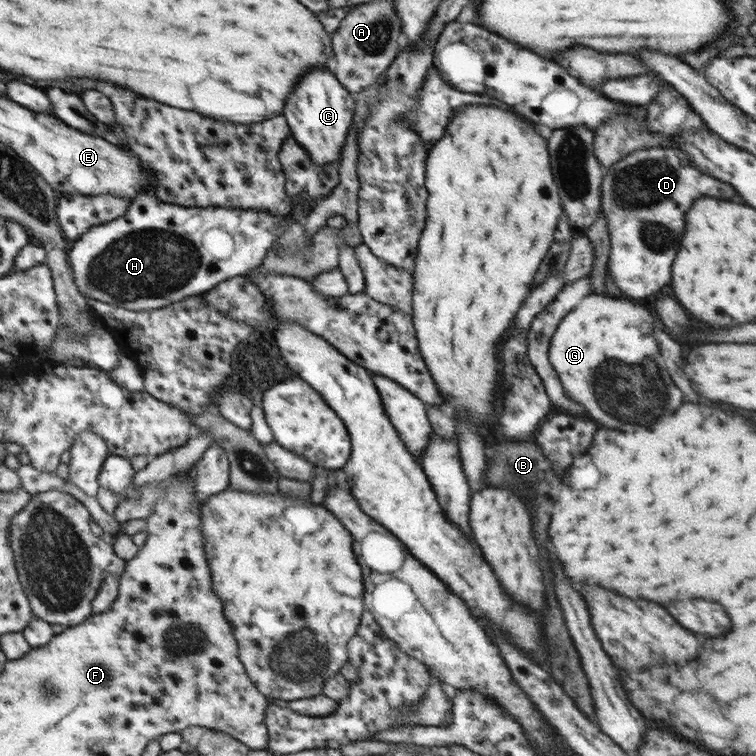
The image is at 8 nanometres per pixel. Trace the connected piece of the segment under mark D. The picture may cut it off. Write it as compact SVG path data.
M648 147L644 150L634 150L604 170L604 173L600 207L606 217L610 237L607 270L614 279L614 284L618 286L620 295L638 301L651 300L670 282L670 266L676 258L686 228L684 222L686 210L700 196L716 196L722 200L732 200L736 196L735 188L732 188L731 184L708 176L678 147Z

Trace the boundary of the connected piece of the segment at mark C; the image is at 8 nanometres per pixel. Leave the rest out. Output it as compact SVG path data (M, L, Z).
M316 68L300 82L300 88L296 88L288 102L285 115L293 137L307 148L315 162L320 166L339 163L350 134L352 118L355 118L354 100L348 89L344 90L342 82L328 72L328 68Z

